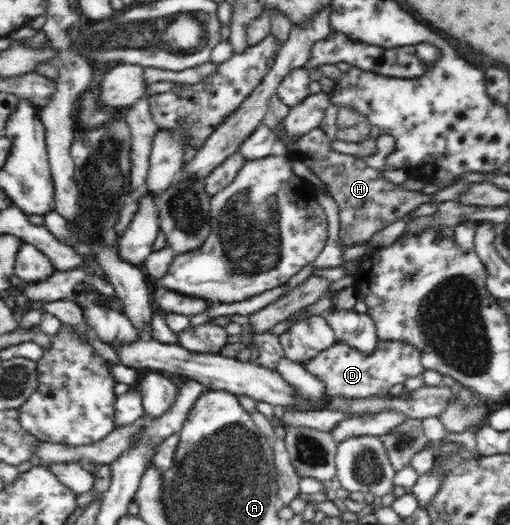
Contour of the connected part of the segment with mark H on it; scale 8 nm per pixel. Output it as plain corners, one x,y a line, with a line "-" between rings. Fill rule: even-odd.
283,124
279,125
275,132
279,141
285,143
285,156
290,160
298,159
306,162
326,185
327,192
335,199
340,216
339,238
347,246
370,240
375,232
417,210
419,206
434,202
431,195
411,192
405,190
403,186
388,182
381,172
366,165
361,157
337,152
331,146
331,139
319,127
297,140
286,138

